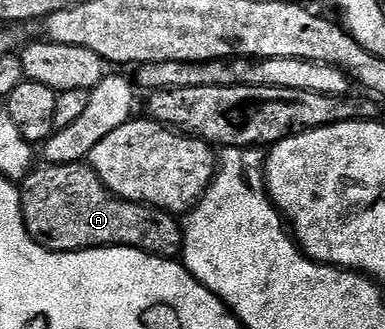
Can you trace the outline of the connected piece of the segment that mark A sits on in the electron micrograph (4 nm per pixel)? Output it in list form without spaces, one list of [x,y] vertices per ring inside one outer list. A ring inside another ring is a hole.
[[[74,162],[60,166],[44,165],[21,182],[23,195],[23,223],[28,236],[46,250],[68,254],[74,250],[99,250],[103,246],[124,246],[152,254],[158,258],[178,259],[183,252],[183,228],[180,219],[166,210],[118,198],[97,176],[90,164]]]

